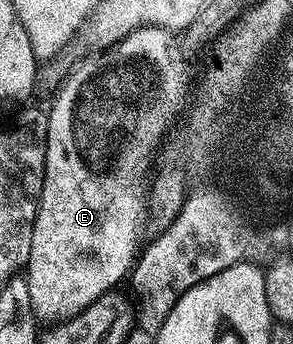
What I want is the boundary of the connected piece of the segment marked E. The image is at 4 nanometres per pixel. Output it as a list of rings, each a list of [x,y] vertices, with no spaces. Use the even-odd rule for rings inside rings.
[[[137,27],[128,33],[118,43],[99,50],[98,55],[90,55],[82,59],[66,75],[54,104],[48,107],[50,120],[48,121],[48,141],[46,142],[46,168],[44,169],[44,189],[40,193],[36,221],[32,229],[32,249],[24,268],[24,278],[28,285],[28,297],[34,310],[35,319],[46,325],[62,322],[79,315],[88,305],[92,305],[101,295],[109,295],[122,278],[131,274],[143,246],[142,234],[147,234],[147,199],[150,193],[152,168],[156,163],[156,156],[163,146],[162,138],[166,130],[174,123],[174,118],[182,111],[186,103],[186,90],[190,87],[190,71],[186,68],[187,52],[184,50],[179,36],[172,31],[165,31],[162,27]]]

